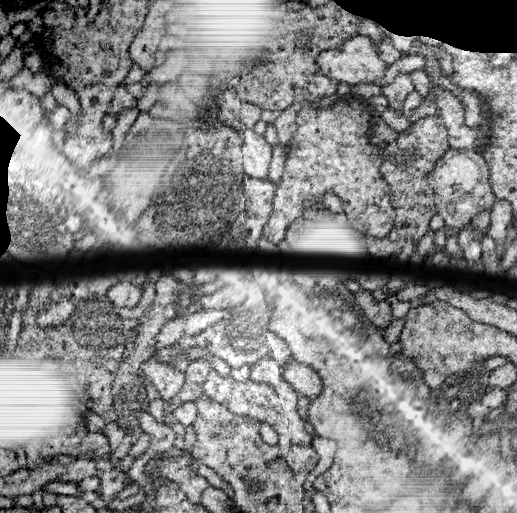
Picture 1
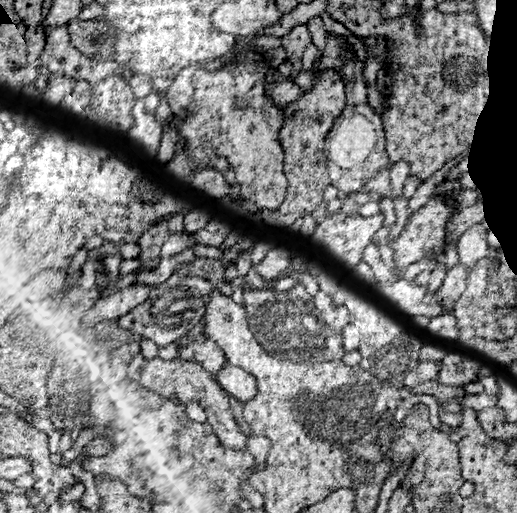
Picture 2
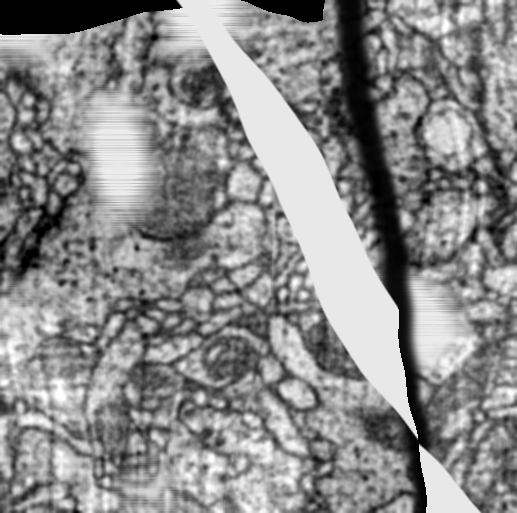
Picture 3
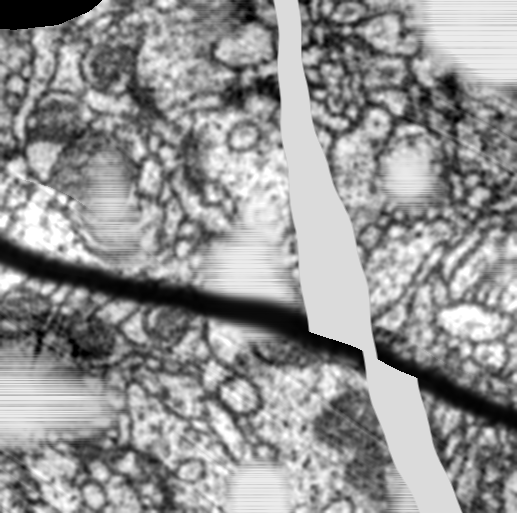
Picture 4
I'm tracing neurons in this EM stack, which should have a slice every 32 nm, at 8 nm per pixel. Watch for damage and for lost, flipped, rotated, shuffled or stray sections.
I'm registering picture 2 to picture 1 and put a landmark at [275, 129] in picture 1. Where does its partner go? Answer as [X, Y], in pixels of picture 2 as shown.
[168, 97]

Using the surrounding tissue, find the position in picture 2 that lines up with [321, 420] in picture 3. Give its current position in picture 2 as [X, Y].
[261, 413]

